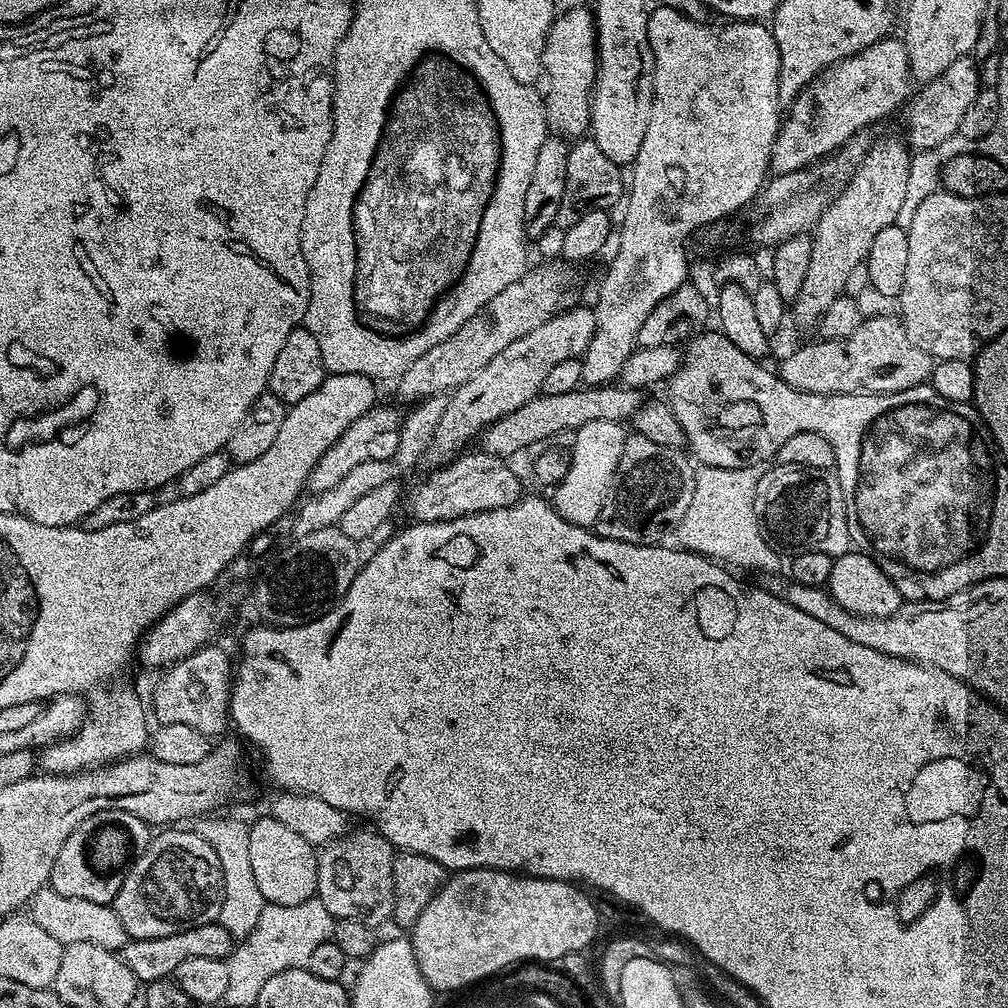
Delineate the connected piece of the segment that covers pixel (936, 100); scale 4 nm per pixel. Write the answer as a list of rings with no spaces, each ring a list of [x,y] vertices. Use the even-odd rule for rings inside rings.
[[[971,55],[958,58],[958,62],[950,62],[938,78],[928,81],[911,97],[908,110],[908,137],[907,143],[913,149],[923,150],[926,148],[937,148],[942,142],[949,140],[951,136],[959,133],[962,126],[962,117],[966,115],[966,109],[970,102],[978,98],[982,87],[980,72],[977,61]],[[917,95],[917,96],[916,96]],[[916,96],[916,97],[915,97]]]

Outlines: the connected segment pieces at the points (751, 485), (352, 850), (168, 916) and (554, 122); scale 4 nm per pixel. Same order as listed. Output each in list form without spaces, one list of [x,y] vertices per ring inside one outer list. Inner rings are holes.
[[[701,467],[696,472],[694,482],[694,498],[690,498],[690,506],[686,514],[682,514],[682,522],[676,527],[675,539],[678,538],[679,547],[685,552],[696,552],[699,556],[707,556],[713,562],[724,566],[737,564],[740,568],[757,568],[763,574],[772,574],[780,564],[781,553],[770,543],[754,510],[754,494],[758,486],[761,469],[755,468],[706,468]]]
[[[375,830],[368,832],[345,831],[343,836],[332,840],[319,849],[316,858],[316,896],[336,920],[354,918],[363,924],[379,926],[392,915],[394,890],[392,889],[392,861],[394,849],[386,837]]]
[[[180,830],[161,831],[164,833],[157,840],[155,837],[133,859],[128,871],[124,873],[124,880],[120,883],[120,889],[114,901],[114,909],[131,939],[166,938],[170,934],[190,930],[199,924],[211,924],[220,915],[224,876],[220,873],[218,854],[214,854],[214,850],[206,843],[199,831],[176,831]]]
[[[587,7],[561,12],[553,19],[552,29],[544,43],[543,75],[548,75],[548,96],[543,97],[544,115],[548,117],[548,127],[561,138],[580,138],[589,131],[592,119],[592,85],[596,82],[596,21]]]

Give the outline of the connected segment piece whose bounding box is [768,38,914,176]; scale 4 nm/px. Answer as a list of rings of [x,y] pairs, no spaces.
[[[903,39],[880,40],[874,46],[840,60],[821,72],[791,101],[792,113],[783,117],[770,150],[769,169],[781,176],[823,161],[829,154],[843,148],[853,136],[863,133],[867,124],[890,115],[904,99],[905,103],[913,88]]]

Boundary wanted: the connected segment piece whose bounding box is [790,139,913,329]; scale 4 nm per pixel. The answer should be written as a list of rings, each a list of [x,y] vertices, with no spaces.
[[[873,139],[860,167],[853,171],[851,180],[824,209],[811,233],[812,249],[806,279],[802,282],[802,290],[798,290],[798,298],[790,304],[791,319],[793,316],[802,327],[815,329],[819,325],[830,302],[845,295],[844,287],[850,270],[867,261],[874,237],[881,230],[886,230],[886,226],[896,223],[898,210],[902,210],[902,201],[906,199],[912,158],[913,153],[907,143]]]

